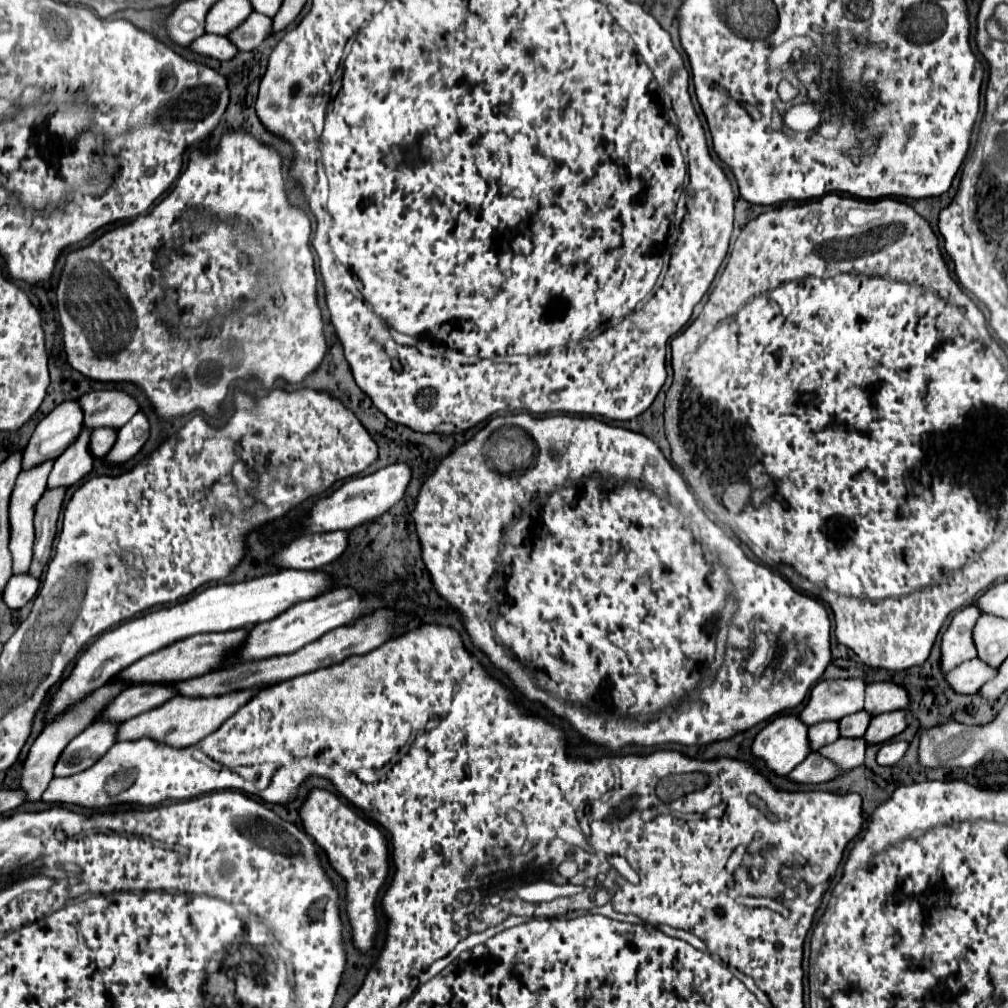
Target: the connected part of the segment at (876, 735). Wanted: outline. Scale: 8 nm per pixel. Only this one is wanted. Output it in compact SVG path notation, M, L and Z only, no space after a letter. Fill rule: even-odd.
M895 711L895 713L883 713L871 719L869 729L865 733L865 741L869 745L873 743L885 743L893 737L897 737L899 733L903 733L907 729L907 713L909 711Z

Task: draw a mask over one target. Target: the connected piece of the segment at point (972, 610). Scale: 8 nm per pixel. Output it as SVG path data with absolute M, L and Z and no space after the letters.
M969 605L963 607L961 611L955 613L949 629L943 633L943 641L941 641L941 669L947 673L953 667L961 665L963 661L969 661L973 657L977 657L975 651L975 643L971 639L971 631L977 623L977 619L981 617L983 611L979 611L979 607Z

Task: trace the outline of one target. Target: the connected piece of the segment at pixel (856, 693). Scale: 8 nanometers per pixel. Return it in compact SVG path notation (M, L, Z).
M859 677L853 679L825 679L819 681L809 697L809 703L801 711L801 721L815 725L819 721L839 721L845 715L863 709L867 683Z

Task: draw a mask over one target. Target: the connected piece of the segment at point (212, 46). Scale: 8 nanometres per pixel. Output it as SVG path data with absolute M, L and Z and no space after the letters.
M209 33L195 39L191 43L191 49L199 55L207 55L207 57L213 57L213 59L219 59L219 61L229 61L239 53L239 49L235 45L231 45L231 41L227 37L209 35Z

